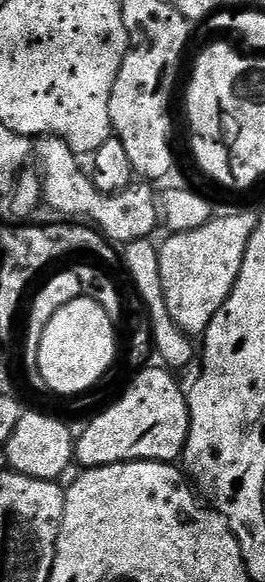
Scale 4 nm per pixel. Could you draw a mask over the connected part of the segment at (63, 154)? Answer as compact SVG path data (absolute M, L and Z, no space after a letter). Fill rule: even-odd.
M41 137L36 140L37 155L41 158L43 176L43 203L47 208L58 211L61 217L80 217L96 227L106 239L117 245L150 238L162 218L159 195L152 191L145 181L134 182L133 186L118 195L104 195L93 184L88 174L81 172L82 160L73 148L61 139ZM81 162L81 163L80 163ZM45 174L45 175L44 175ZM82 215L82 216L81 216Z

